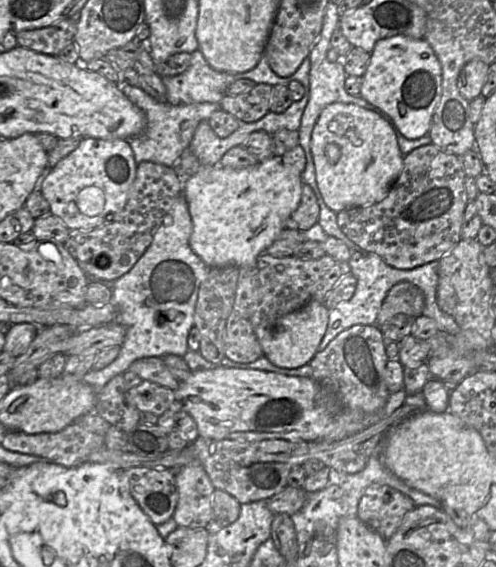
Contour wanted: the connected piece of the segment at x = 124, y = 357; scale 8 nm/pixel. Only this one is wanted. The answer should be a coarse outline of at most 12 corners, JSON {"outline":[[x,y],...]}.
{"outline":[[181,194],[114,281],[116,359],[83,381],[97,398],[134,361],[183,357],[211,269],[189,244]]}

